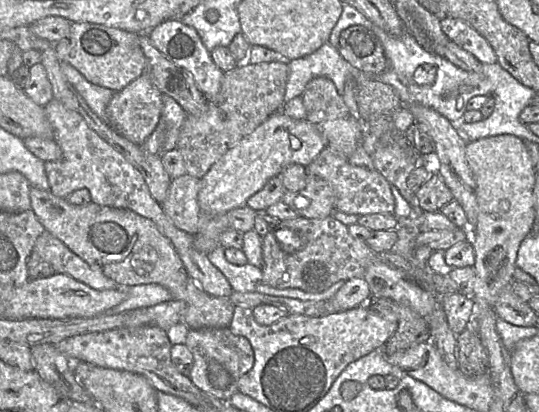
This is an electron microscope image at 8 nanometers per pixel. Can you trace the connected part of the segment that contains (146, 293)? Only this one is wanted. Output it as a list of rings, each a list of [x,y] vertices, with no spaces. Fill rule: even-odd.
[[[151,283],[122,287],[127,297],[117,306],[100,315],[118,314],[124,311],[154,306],[172,299],[172,295],[165,287]]]

